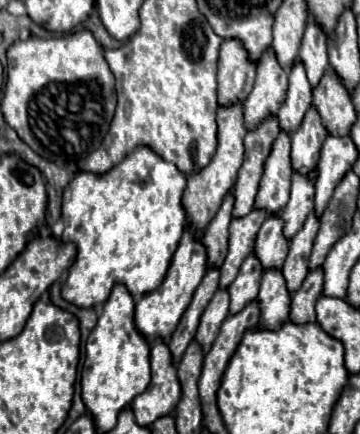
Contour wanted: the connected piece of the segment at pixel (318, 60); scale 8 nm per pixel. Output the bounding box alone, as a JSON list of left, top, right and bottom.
[299,20,329,88]

